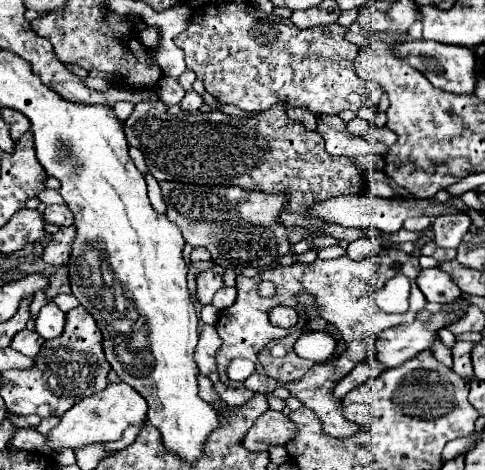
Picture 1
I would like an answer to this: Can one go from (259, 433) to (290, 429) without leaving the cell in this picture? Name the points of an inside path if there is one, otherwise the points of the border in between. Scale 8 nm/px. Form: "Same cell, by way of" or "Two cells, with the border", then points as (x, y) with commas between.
Same cell, by way of (275, 435)

